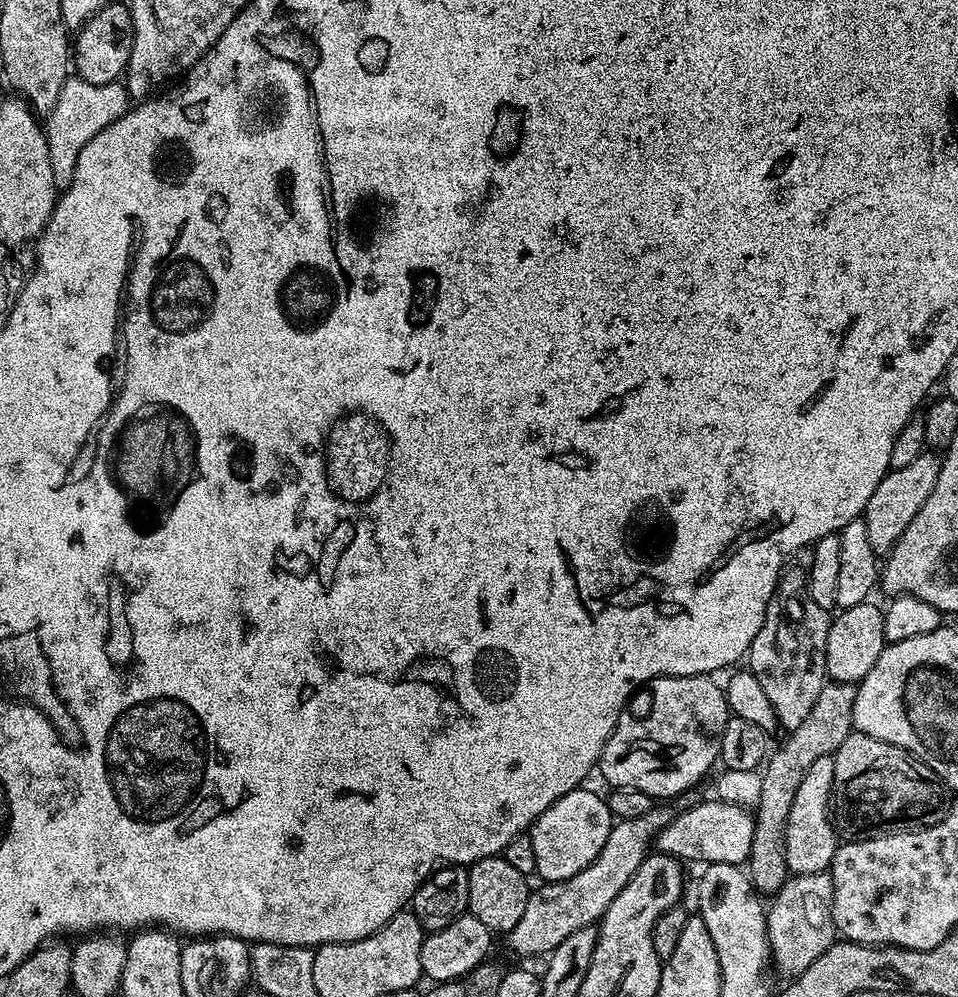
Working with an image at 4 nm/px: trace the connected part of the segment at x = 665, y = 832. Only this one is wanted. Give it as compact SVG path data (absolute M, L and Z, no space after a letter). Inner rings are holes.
M709 798L685 812L677 811L672 821L657 834L654 848L657 853L675 856L681 862L704 860L709 864L743 865L750 855L750 846L754 838L756 822L753 813L736 804L727 804L724 800Z

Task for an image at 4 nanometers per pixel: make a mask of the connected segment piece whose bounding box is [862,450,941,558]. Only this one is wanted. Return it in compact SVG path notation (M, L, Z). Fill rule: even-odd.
M925 450L907 466L888 471L882 482L878 482L878 490L870 494L870 502L864 508L862 518L866 522L870 546L874 546L874 554L877 558L887 557L898 542L898 538L902 538L906 526L914 522L914 514L922 510L922 502L930 498L930 490L934 490L934 482L938 482L940 461L941 457L935 451Z

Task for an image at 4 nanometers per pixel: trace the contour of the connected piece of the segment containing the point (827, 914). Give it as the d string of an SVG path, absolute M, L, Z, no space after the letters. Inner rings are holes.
M828 872L818 874L789 875L788 881L771 897L766 908L768 918L768 951L771 963L784 978L801 976L837 939L838 933L832 921L832 895L834 886Z

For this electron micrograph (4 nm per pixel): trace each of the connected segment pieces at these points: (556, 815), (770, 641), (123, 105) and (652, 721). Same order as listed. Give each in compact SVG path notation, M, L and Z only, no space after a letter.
M588 786L570 790L570 794L562 794L558 802L554 802L534 821L530 835L534 842L534 854L538 866L536 876L541 881L565 880L574 878L606 846L606 838L610 838L610 830L614 817L608 809L608 801L603 795L591 792Z
M811 547L799 548L797 552L788 556L780 571L772 600L768 604L762 630L758 630L746 657L747 667L754 674L754 678L758 678L766 698L770 698L770 706L774 706L777 725L784 730L796 728L806 718L806 714L810 714L814 702L818 702L818 694L822 694L822 686L828 680L826 638L830 616L822 610L822 606L818 606L818 602L814 602L814 598L810 598L808 593L810 562L814 562Z
M69 75L62 86L62 94L58 94L58 102L54 102L54 110L47 113L44 128L44 137L50 150L50 170L54 170L57 189L63 190L72 183L74 166L78 166L78 154L82 154L82 146L86 146L94 134L110 126L110 122L122 118L129 107L130 97L123 83L95 84L86 82L78 75Z
M711 675L707 676L658 676L651 681L652 701L648 704L648 713L645 716L631 716L625 714L621 716L616 723L616 729L612 731L612 737L606 742L604 753L601 754L598 761L598 772L604 775L604 780L608 786L612 788L633 788L634 790L642 790L646 794L650 794L653 798L660 796L680 796L683 792L688 792L720 759L720 743L722 742L722 730L726 730L726 722L729 718L728 699L724 697L723 687L718 683L715 684Z

